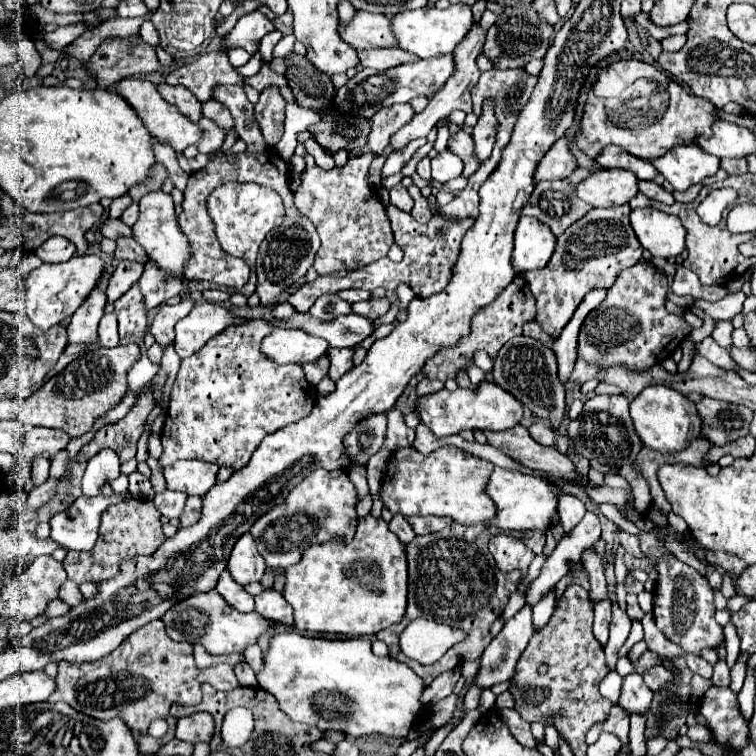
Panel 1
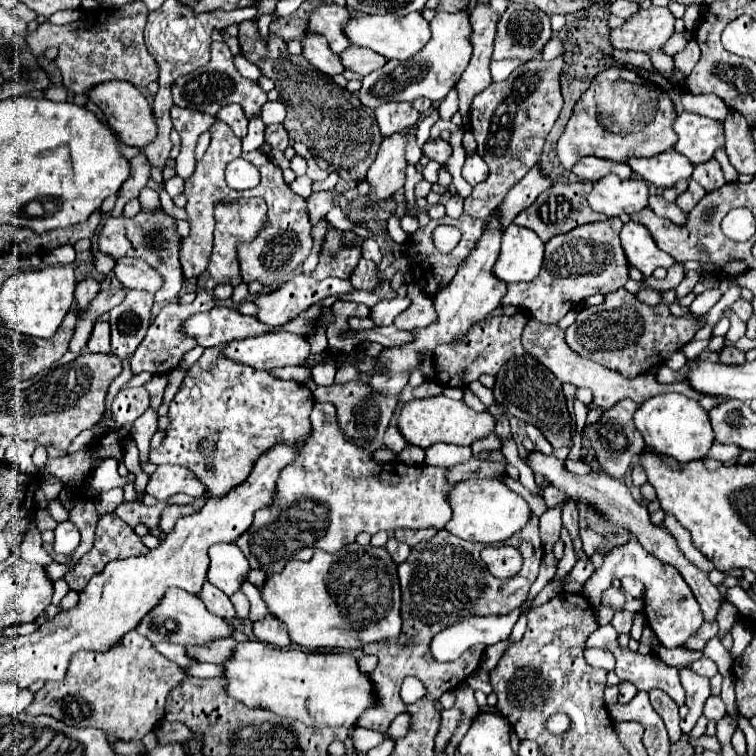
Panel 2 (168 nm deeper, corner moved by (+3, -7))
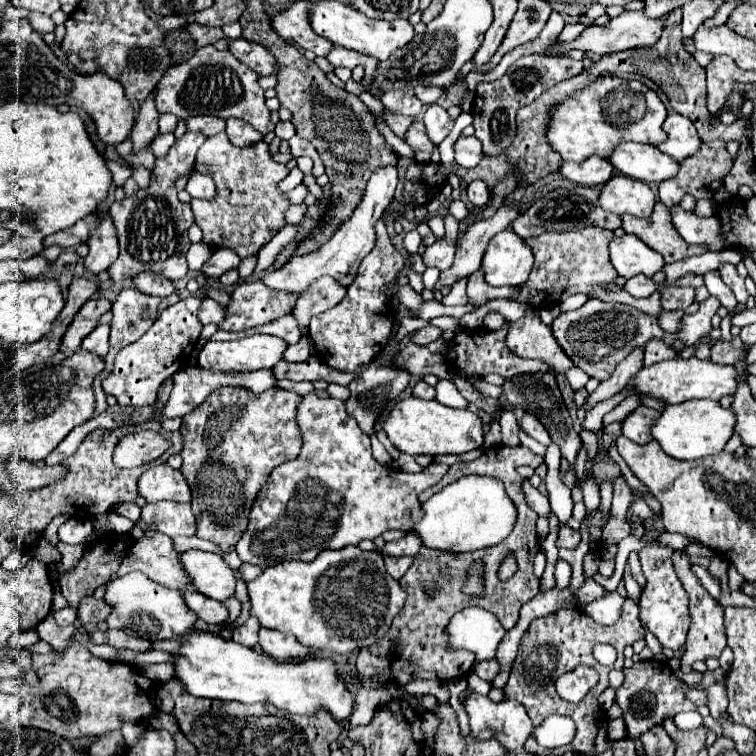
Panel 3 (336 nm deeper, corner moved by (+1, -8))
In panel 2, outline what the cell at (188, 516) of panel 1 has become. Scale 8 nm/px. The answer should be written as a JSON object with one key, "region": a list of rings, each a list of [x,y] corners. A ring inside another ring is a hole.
{"region":[[[200,502],[186,504],[186,506],[168,506],[162,512],[162,516],[160,516],[160,528],[164,530],[164,534],[168,534],[174,528],[174,524],[176,524],[178,518],[188,516],[188,514],[194,514],[194,512],[198,512],[198,508],[200,508]]]}

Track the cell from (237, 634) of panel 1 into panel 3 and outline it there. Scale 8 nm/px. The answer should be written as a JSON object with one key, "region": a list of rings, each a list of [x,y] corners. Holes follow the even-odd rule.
{"region":[[[134,571],[124,577],[116,577],[106,583],[104,603],[112,607],[106,625],[108,629],[122,629],[124,633],[132,637],[144,637],[148,641],[156,639],[176,639],[182,633],[186,633],[194,621],[196,615],[184,605],[182,593],[176,589],[162,587],[160,583],[148,579],[144,573]]]}

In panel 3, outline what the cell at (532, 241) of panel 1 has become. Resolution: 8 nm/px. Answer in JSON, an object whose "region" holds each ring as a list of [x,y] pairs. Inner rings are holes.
{"region":[[[502,231],[488,243],[484,257],[482,257],[482,271],[484,279],[492,287],[504,287],[504,285],[522,285],[528,281],[528,275],[532,271],[532,253],[524,245],[524,239],[516,237],[512,231]]]}

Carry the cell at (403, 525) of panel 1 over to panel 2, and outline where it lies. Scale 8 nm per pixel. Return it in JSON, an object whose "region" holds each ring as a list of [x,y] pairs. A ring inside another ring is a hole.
{"region":[[[390,538],[390,540],[386,542],[386,550],[390,552],[392,560],[396,560],[396,564],[400,564],[402,560],[406,560],[406,556],[410,554],[410,548],[408,548],[404,542],[398,542],[398,540],[394,540],[394,538]]]}

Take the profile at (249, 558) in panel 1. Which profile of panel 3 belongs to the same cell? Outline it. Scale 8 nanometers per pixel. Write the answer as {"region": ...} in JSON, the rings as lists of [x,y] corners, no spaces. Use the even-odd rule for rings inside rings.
{"region":[[[190,549],[180,555],[180,561],[198,593],[216,601],[226,601],[234,593],[234,571],[220,555]]]}

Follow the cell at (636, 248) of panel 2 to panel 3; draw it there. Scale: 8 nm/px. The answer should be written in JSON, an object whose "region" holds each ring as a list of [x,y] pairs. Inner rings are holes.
{"region":[[[632,235],[614,237],[608,245],[608,251],[616,273],[624,279],[630,279],[634,275],[652,277],[664,267],[664,259],[660,257],[660,253],[648,249],[648,245]]]}

